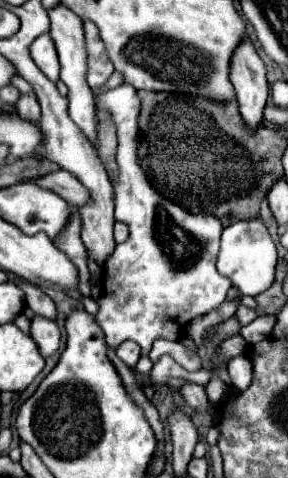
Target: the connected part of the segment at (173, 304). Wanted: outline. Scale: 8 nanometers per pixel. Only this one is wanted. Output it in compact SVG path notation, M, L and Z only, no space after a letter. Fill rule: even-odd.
M121 84L119 88L113 88L97 98L99 106L111 112L115 126L117 126L117 166L119 176L115 178L115 218L119 222L125 222L129 226L129 238L123 244L117 244L113 256L105 262L103 272L103 292L97 300L99 310L95 314L97 324L103 328L107 344L114 350L125 340L133 340L141 346L141 356L147 356L153 348L153 342L159 338L177 342L181 338L181 332L191 324L193 318L205 316L211 310L219 308L219 304L225 302L227 290L231 288L231 280L221 276L215 268L217 254L219 254L219 240L223 226L215 216L207 214L191 214L169 200L163 200L151 184L147 184L143 170L139 168L139 160L135 160L135 128L137 128L137 116L139 116L139 98L135 96L135 88L129 84ZM165 250L173 250L173 264ZM175 256L181 256L181 266L175 266Z

